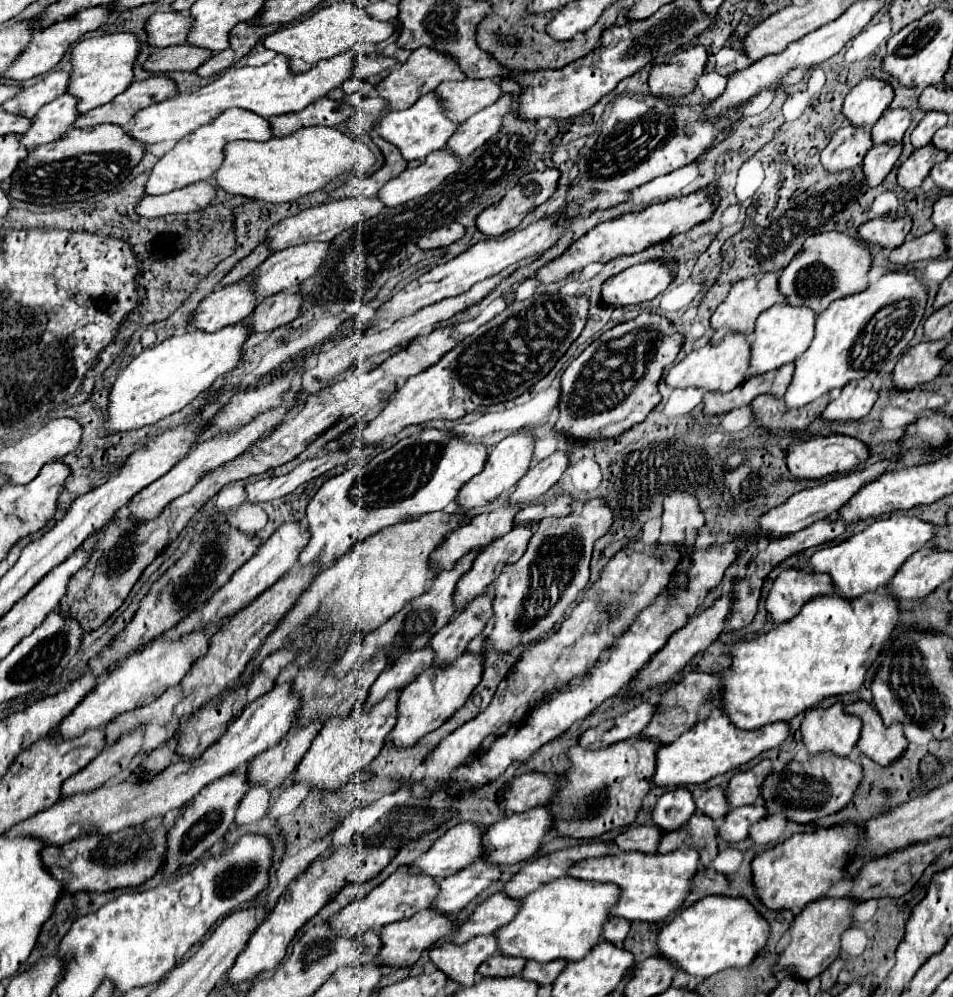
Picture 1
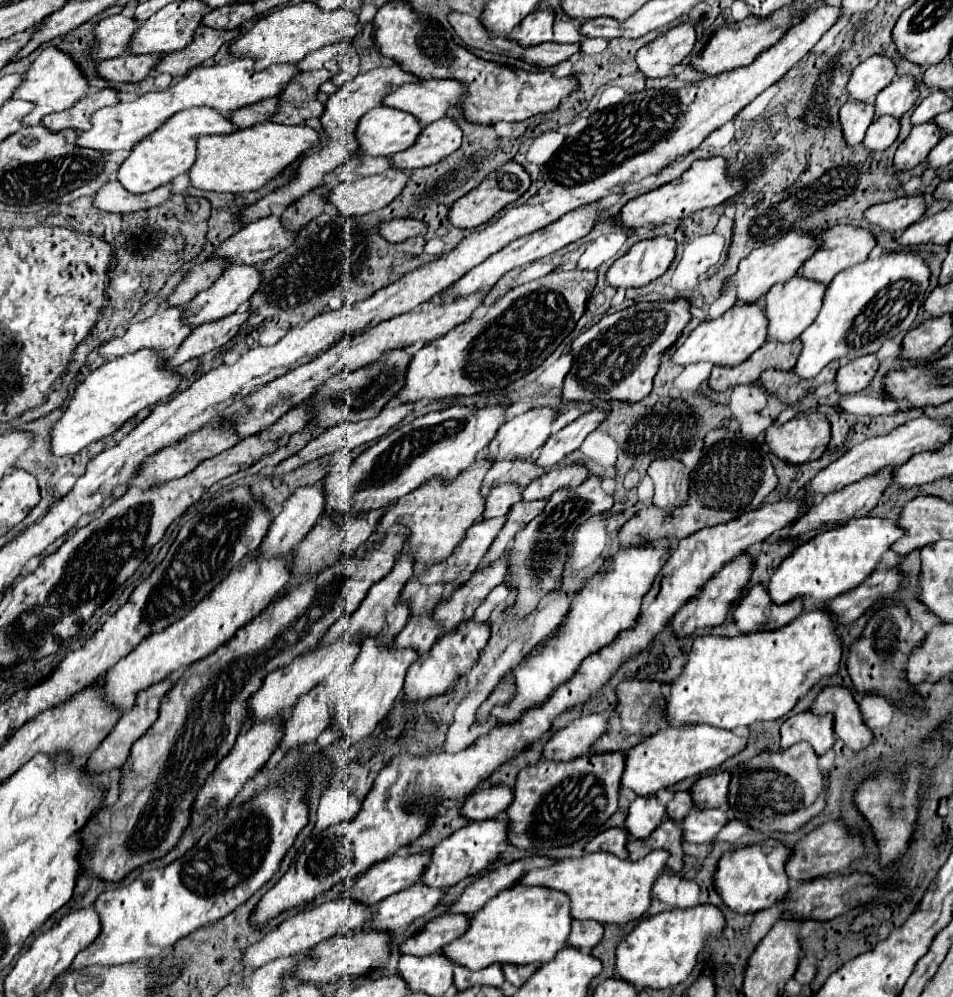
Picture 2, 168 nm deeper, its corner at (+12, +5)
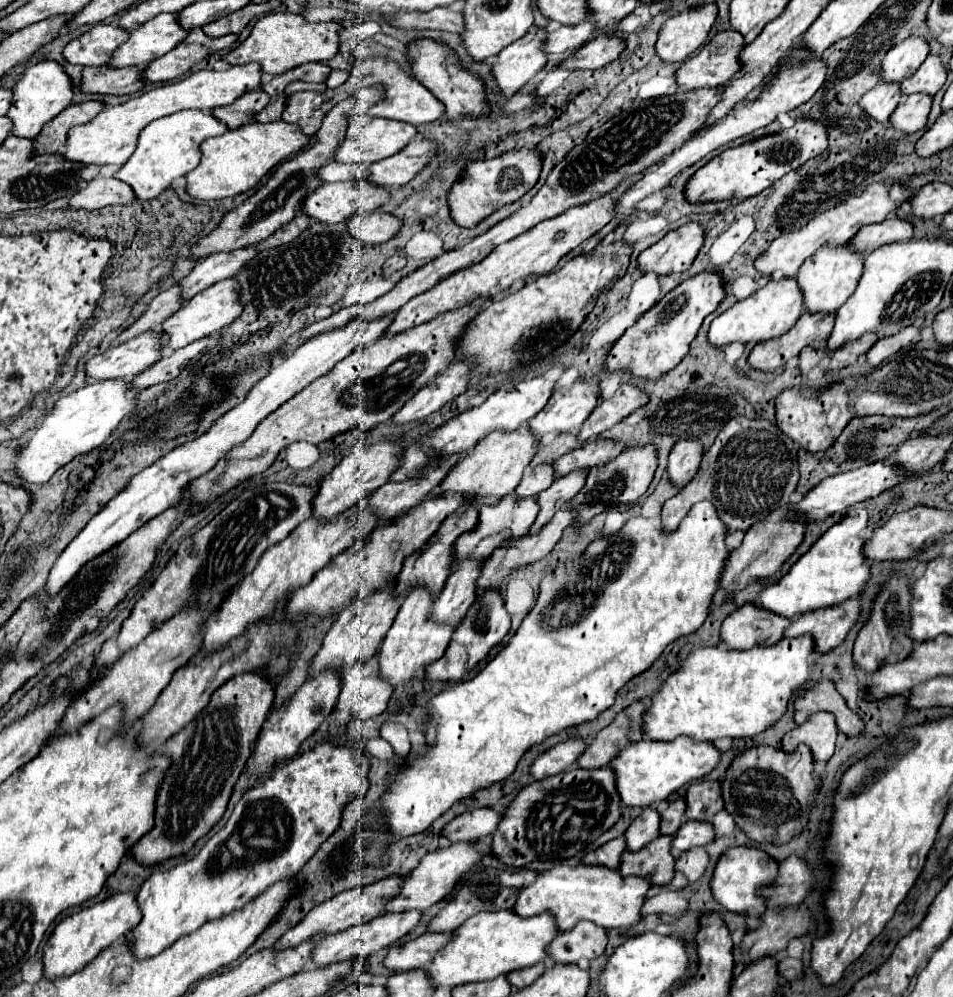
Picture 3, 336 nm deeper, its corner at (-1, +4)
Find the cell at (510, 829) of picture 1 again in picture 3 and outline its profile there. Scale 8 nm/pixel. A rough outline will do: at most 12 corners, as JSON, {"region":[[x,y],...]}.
{"region":[[492,845],[426,853],[386,911],[428,909],[448,897]]}

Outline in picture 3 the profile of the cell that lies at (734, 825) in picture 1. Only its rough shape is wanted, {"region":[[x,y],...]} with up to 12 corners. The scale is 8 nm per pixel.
{"region":[[686,821],[674,849],[688,851],[716,837],[708,821]]}

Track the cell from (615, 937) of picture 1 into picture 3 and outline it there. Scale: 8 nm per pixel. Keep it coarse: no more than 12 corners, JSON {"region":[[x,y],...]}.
{"region":[[592,921],[550,943],[554,963],[578,963],[604,953],[608,935]]}

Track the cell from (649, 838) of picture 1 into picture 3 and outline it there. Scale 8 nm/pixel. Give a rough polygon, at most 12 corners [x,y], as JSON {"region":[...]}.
{"region":[[624,837],[612,839],[582,857],[582,863],[620,867]]}

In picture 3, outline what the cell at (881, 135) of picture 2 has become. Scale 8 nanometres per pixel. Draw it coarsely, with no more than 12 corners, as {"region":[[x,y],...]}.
{"region":[[912,95],[890,115],[892,127],[906,135],[924,129],[930,103]]}

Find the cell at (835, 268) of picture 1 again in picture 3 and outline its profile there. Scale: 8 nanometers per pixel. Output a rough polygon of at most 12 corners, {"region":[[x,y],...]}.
{"region":[[888,217],[862,227],[850,247],[862,255],[912,237],[910,221]]}

